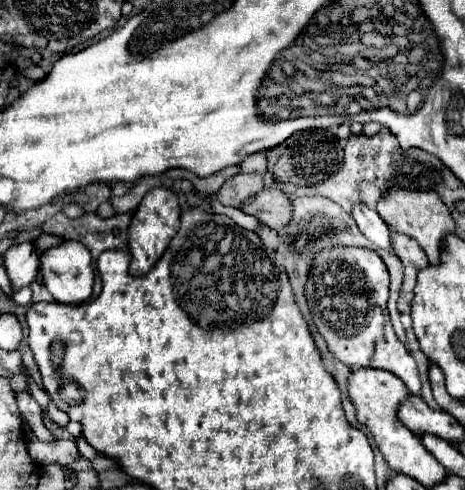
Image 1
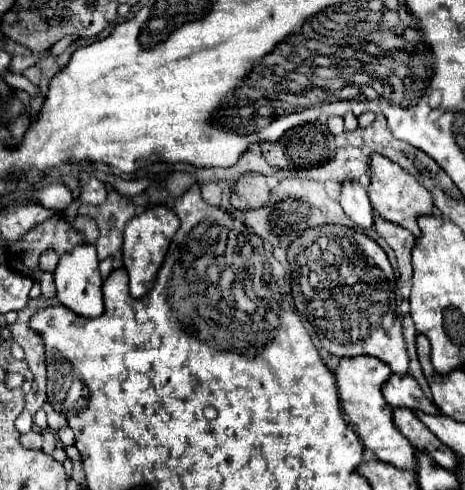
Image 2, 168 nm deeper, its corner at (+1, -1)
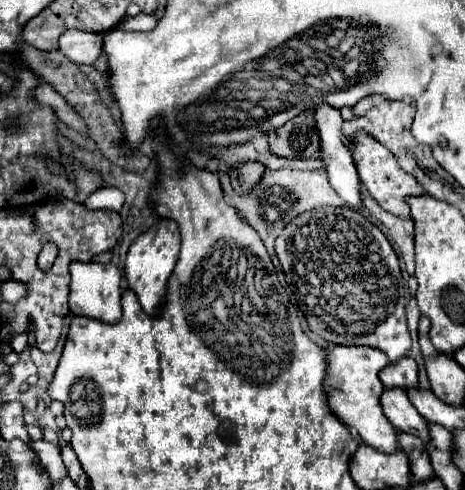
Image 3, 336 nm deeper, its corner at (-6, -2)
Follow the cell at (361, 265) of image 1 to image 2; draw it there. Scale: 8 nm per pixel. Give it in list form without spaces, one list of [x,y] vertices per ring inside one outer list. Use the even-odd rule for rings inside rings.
[[[320,226],[320,228],[312,228],[312,230],[306,230],[298,240],[294,240],[294,244],[288,248],[288,262],[290,262],[290,268],[292,268],[292,278],[294,278],[294,286],[292,286],[292,298],[294,298],[294,304],[298,308],[298,312],[302,316],[306,316],[306,320],[312,324],[312,328],[316,330],[320,342],[322,342],[322,348],[326,348],[330,354],[338,356],[338,358],[344,358],[344,356],[374,356],[374,358],[380,358],[382,362],[386,362],[390,366],[390,370],[394,374],[408,374],[408,364],[410,364],[410,358],[408,358],[408,352],[406,352],[406,344],[404,344],[404,338],[402,338],[402,322],[400,322],[400,316],[398,316],[398,308],[396,308],[396,278],[394,278],[394,272],[392,272],[392,266],[384,254],[384,250],[374,242],[370,240],[364,232],[360,230],[348,230],[346,226]]]

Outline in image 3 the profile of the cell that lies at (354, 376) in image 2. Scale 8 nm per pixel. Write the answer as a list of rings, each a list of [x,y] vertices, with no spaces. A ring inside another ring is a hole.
[[[333,345],[327,351],[327,375],[325,375],[325,395],[335,417],[345,423],[349,429],[355,429],[365,445],[375,447],[377,451],[393,453],[399,449],[397,431],[391,427],[387,417],[381,411],[379,393],[383,383],[379,381],[379,371],[387,365],[389,359],[383,351],[375,347],[343,347]]]

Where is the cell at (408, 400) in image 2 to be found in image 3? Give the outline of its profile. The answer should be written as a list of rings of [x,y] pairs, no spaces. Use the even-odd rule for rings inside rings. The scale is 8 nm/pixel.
[[[405,355],[403,359],[399,359],[399,363],[389,363],[379,371],[379,379],[385,387],[417,387],[417,363],[415,359],[411,359],[411,355]]]

